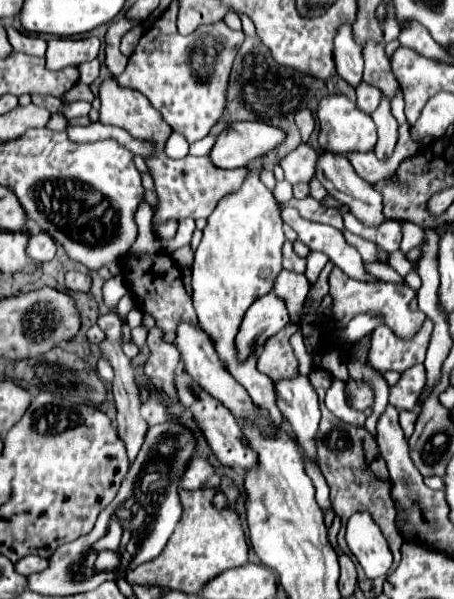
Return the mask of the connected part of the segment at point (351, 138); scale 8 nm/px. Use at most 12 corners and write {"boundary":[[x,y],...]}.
{"boundary":[[345,96],[319,102],[319,144],[371,152],[377,128]]}

